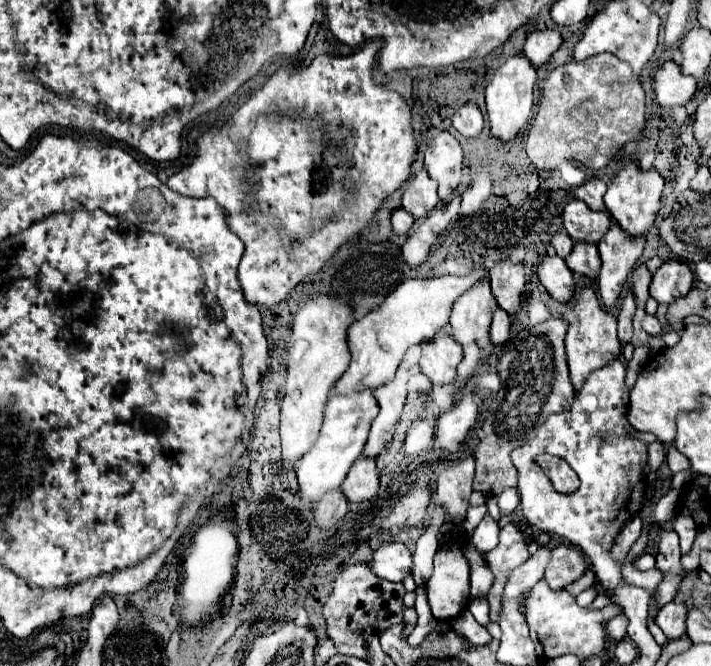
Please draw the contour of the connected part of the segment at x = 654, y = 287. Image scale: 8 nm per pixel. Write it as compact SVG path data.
M666 261L652 277L650 297L658 303L670 305L672 301L684 297L694 283L692 269L682 261Z

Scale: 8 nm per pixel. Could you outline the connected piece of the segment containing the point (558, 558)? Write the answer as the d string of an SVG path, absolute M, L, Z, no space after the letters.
M560 545L552 551L552 561L546 567L544 579L552 589L564 589L574 579L580 579L586 571L586 561L582 553L574 547Z

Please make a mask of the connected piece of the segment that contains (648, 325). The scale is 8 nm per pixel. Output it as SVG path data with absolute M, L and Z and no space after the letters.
M646 315L644 321L642 321L642 329L644 329L648 335L660 335L660 333L662 333L662 325L658 323L656 315Z

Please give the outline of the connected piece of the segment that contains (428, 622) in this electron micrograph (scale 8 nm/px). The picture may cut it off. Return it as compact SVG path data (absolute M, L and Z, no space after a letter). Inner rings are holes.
M424 587L416 589L416 613L418 613L418 625L408 637L408 645L410 647L418 647L438 625L438 621L434 619L432 611L428 607L428 599L426 599L426 589Z

